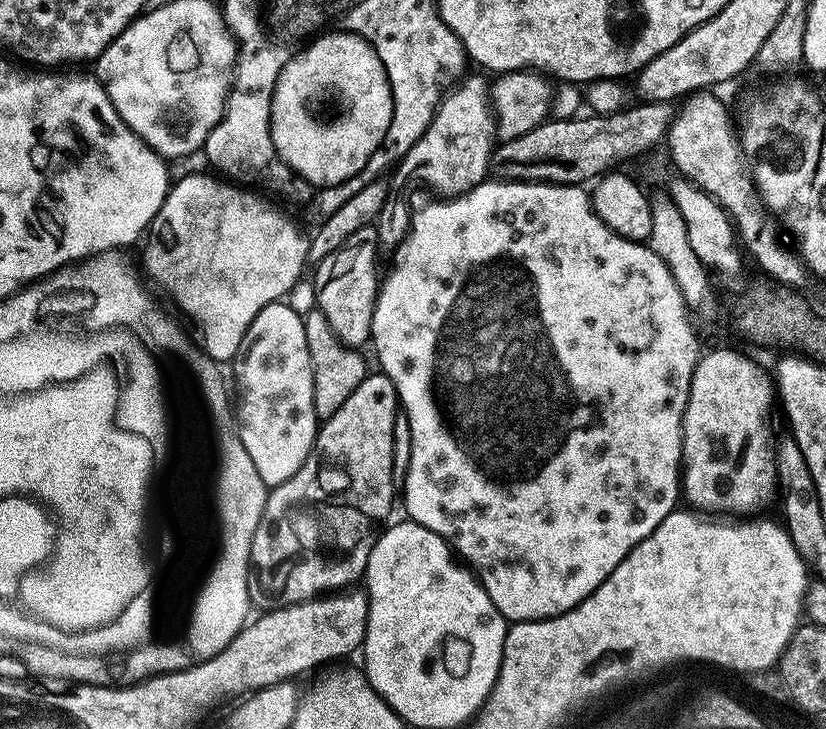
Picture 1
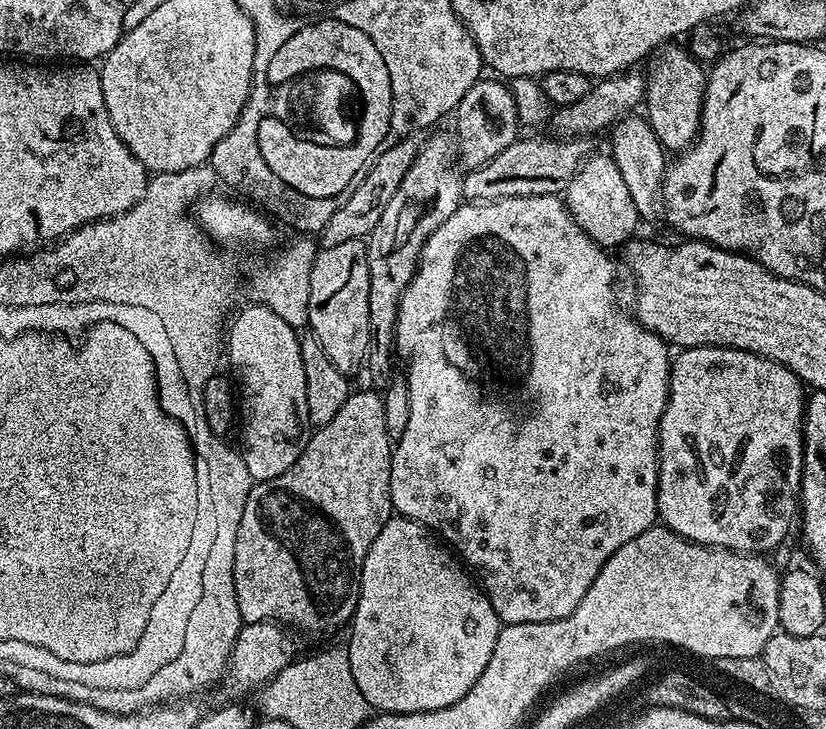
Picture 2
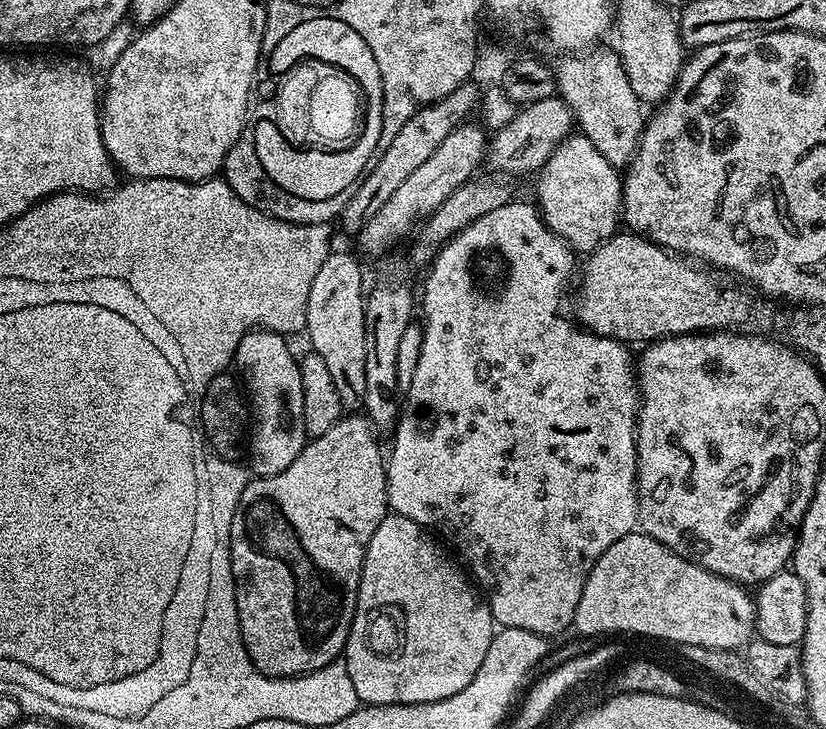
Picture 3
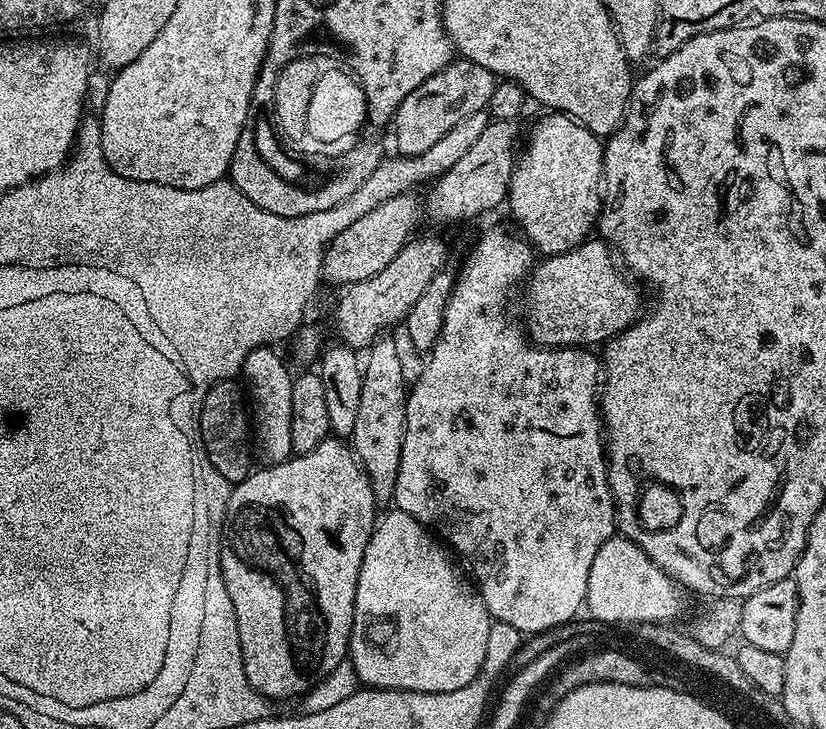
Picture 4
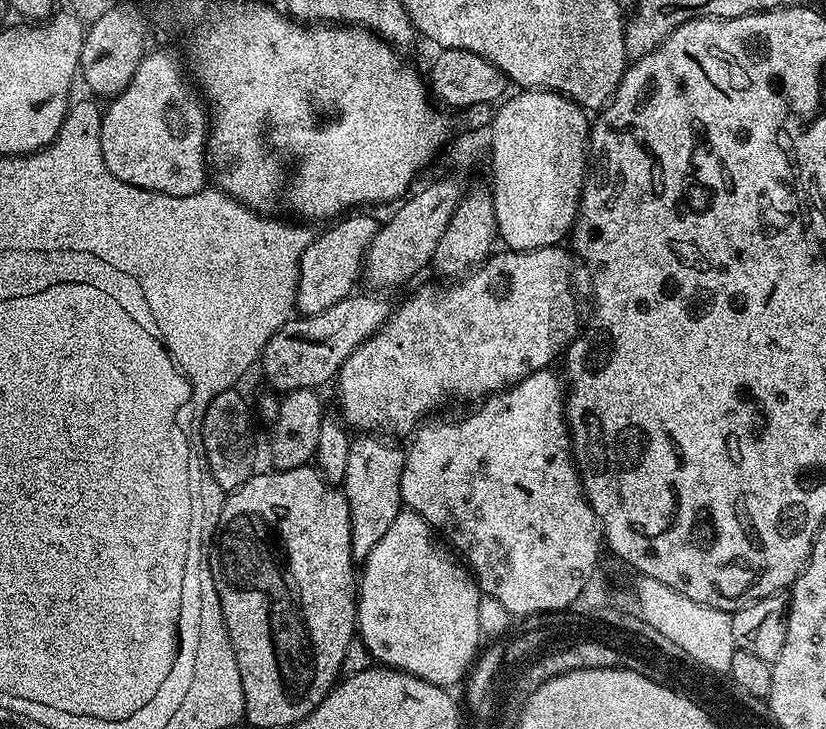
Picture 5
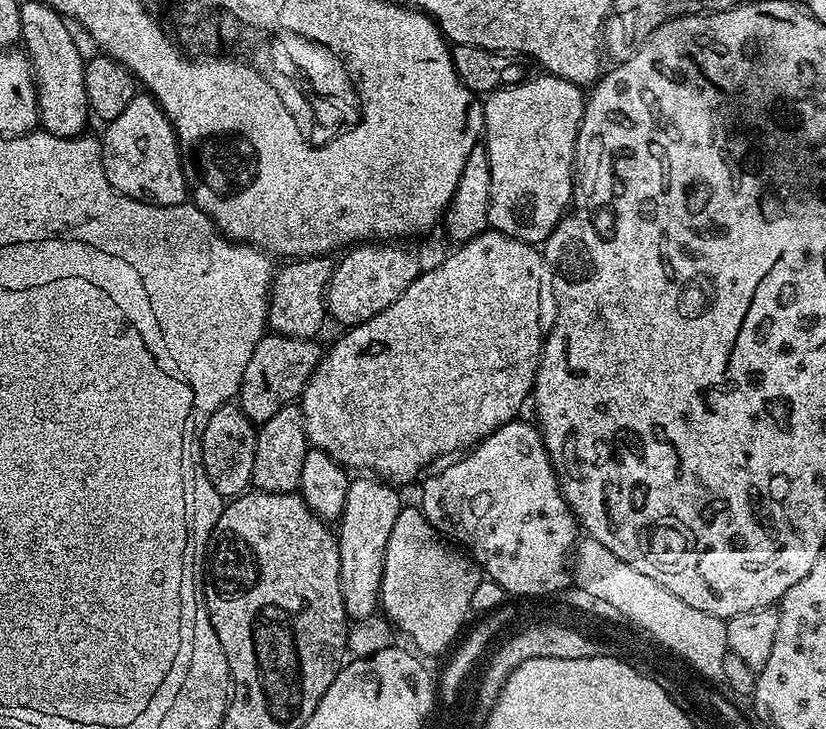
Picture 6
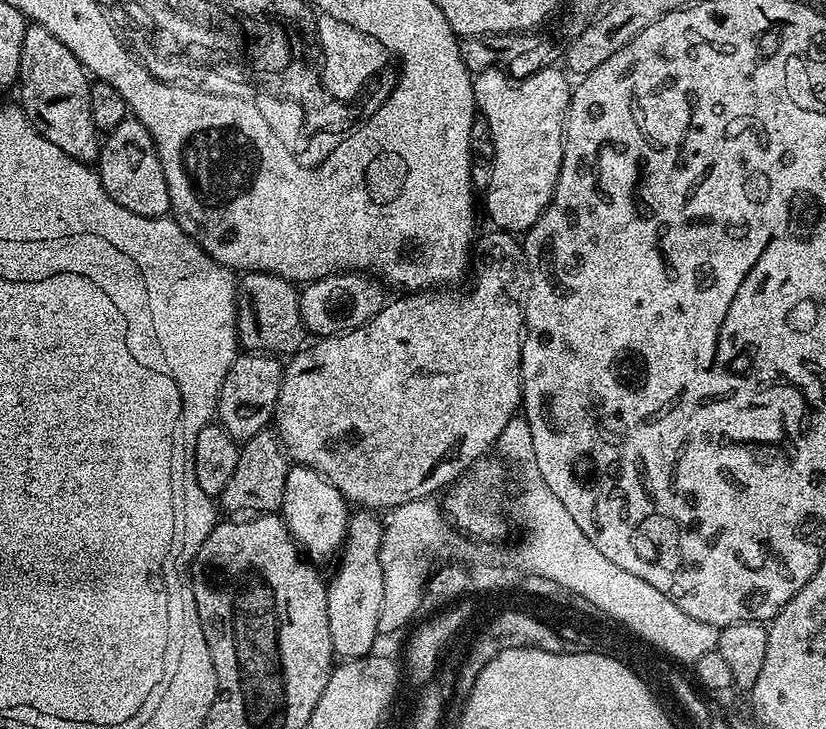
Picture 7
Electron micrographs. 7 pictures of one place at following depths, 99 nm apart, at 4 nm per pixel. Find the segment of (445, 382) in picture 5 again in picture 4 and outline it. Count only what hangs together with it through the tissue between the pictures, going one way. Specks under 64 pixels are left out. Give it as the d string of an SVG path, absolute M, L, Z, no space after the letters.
M589 238L574 250L557 256L544 256L541 261L541 264L539 261L533 267L526 281L526 289L528 288L526 332L535 343L546 348L596 346L592 344L600 346L620 332L625 332L631 324L640 319L642 307L640 308L640 292L635 288L637 285L624 281L625 273L618 267L613 249L603 239Z

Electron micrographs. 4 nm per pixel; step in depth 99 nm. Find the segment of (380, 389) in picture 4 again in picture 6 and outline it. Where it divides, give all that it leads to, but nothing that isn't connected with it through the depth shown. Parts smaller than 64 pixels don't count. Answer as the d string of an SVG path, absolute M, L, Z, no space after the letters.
M356 478L348 486L344 509L338 521L336 545L342 602L348 617L356 622L377 615L378 612L386 542L390 542L390 530L394 530L394 522L402 507L396 492L399 491L393 485L379 478Z

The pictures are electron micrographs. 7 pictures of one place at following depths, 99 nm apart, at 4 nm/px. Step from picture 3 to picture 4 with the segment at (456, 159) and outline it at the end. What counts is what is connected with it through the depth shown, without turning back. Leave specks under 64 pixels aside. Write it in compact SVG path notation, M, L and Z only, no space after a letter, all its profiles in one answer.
M405 194L398 198L390 198L390 202L382 202L370 214L358 218L358 222L346 226L342 234L338 234L328 243L324 251L322 276L325 281L339 286L347 286L354 282L362 282L366 278L374 278L378 270L386 270L390 262L398 255L410 239L420 216L422 220L422 204L415 200L415 195Z

